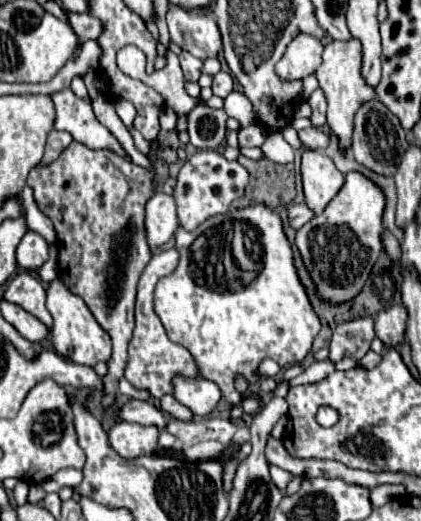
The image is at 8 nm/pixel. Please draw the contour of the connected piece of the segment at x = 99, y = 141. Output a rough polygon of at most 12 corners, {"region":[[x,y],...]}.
{"region":[[87,75],[87,99],[71,89],[51,95],[55,129],[91,149],[127,155],[93,115],[91,101],[105,91]]}

